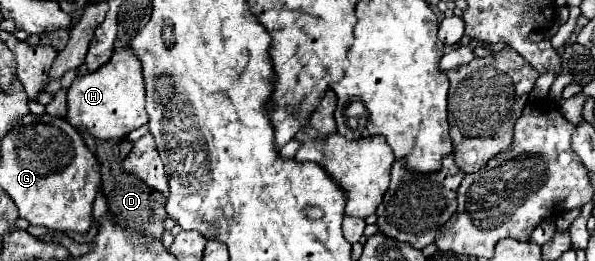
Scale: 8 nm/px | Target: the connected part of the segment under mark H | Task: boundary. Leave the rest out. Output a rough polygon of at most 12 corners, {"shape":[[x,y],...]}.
{"shape":[[117,47],[75,77],[67,117],[97,139],[147,123],[141,61]]}

